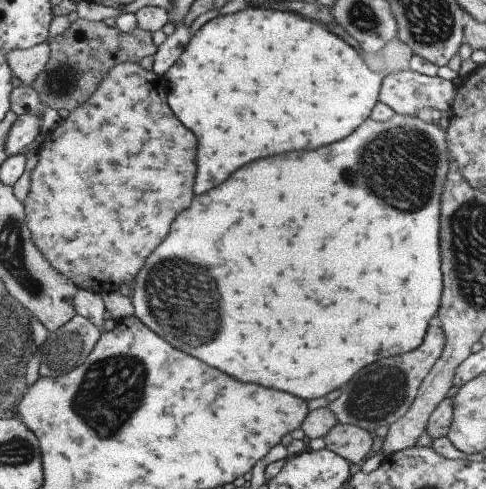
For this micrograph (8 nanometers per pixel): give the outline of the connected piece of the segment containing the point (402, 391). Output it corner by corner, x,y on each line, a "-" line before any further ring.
428,326
421,344
409,352
378,360
363,367
363,372
355,376
343,387
343,394
330,403
339,423
351,424
373,432
379,426
390,426
409,410
421,380
427,376
435,360
441,355
444,334
440,326

